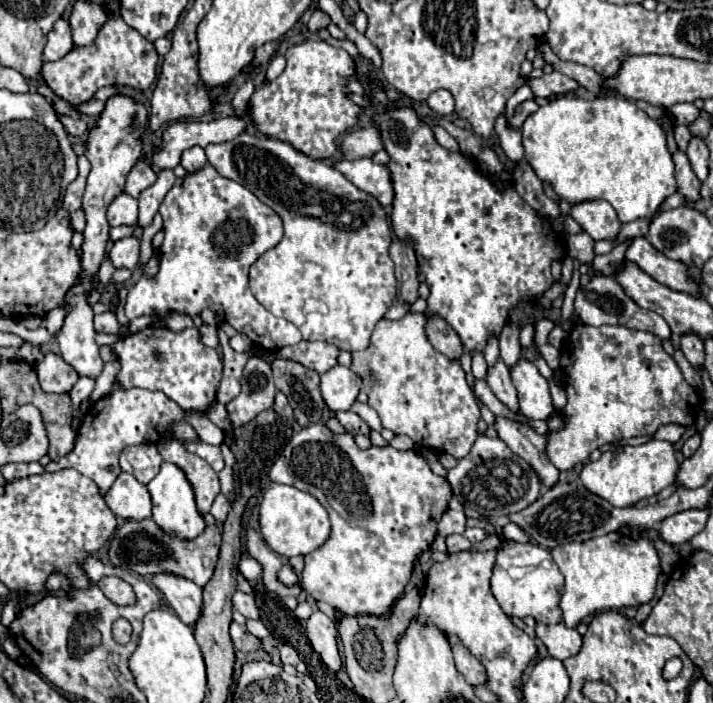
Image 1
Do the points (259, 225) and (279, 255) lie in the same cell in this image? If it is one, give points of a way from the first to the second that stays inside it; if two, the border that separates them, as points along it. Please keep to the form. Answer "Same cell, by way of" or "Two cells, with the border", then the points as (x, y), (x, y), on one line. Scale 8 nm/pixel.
Two cells, with the border (246, 188), (260, 202), (272, 208), (283, 222), (282, 240), (252, 264), (249, 271), (249, 281)

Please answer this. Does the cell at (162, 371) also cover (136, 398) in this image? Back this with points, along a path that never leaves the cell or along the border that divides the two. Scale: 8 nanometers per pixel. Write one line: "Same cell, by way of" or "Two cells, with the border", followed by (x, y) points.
Two cells, with the border (115, 383), (118, 383), (124, 390), (143, 388), (163, 392), (172, 402), (178, 404), (186, 412), (207, 414)

